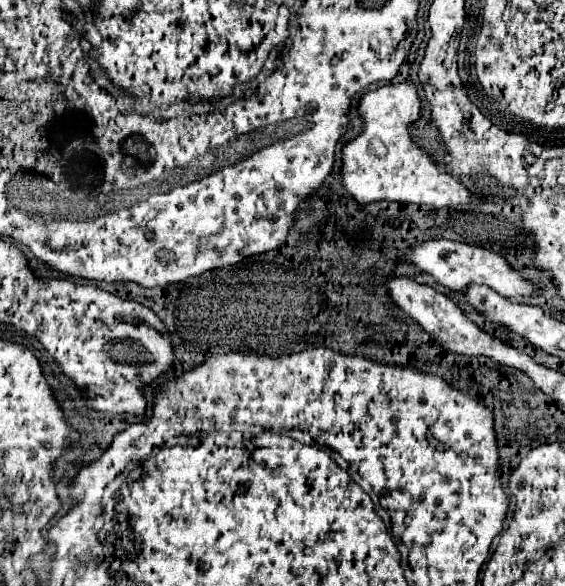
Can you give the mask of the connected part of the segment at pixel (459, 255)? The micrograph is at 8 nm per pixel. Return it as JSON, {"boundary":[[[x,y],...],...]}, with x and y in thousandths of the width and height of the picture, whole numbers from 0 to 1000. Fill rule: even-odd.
{"boundary":[[[789,408],[758,411],[747,418],[736,418],[715,442],[726,445],[729,452],[736,452],[743,462],[761,466],[779,486],[786,486],[800,497],[821,497],[828,486],[839,483],[839,486],[860,486],[860,490],[874,493],[881,503],[906,510],[906,507],[942,507],[942,503],[956,500],[956,493],[959,493],[959,486],[945,486],[942,480],[927,476],[924,466],[906,459],[906,452],[892,449],[888,435],[853,425],[853,422],[811,415],[811,411],[789,411]]]}

